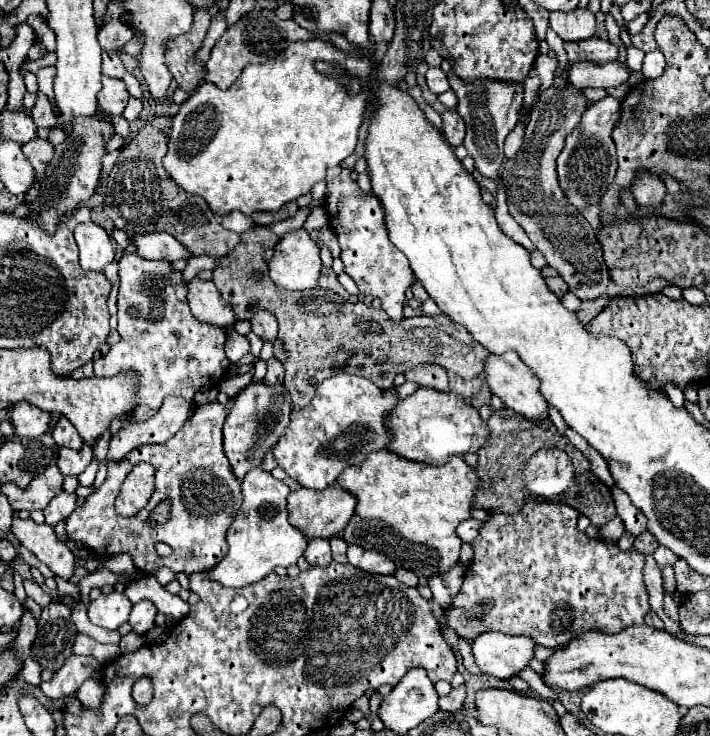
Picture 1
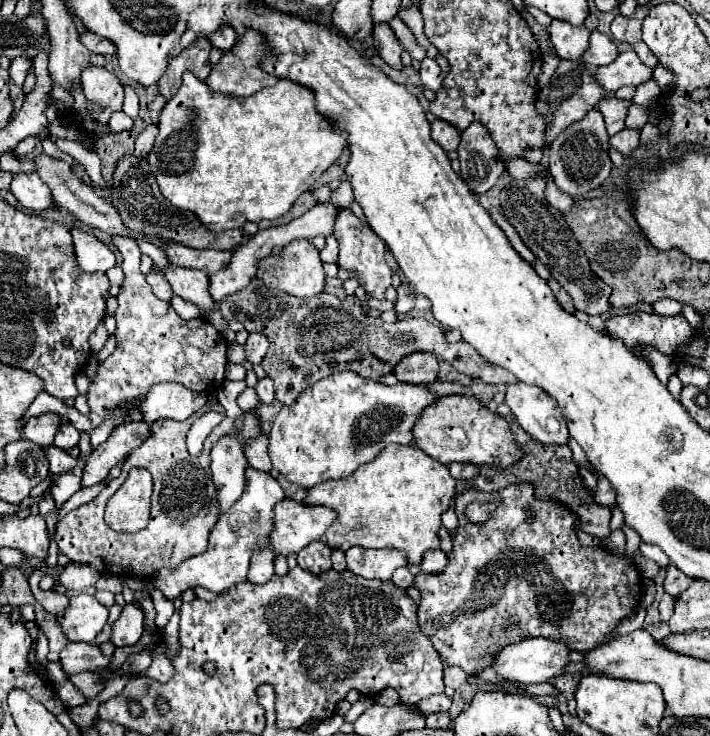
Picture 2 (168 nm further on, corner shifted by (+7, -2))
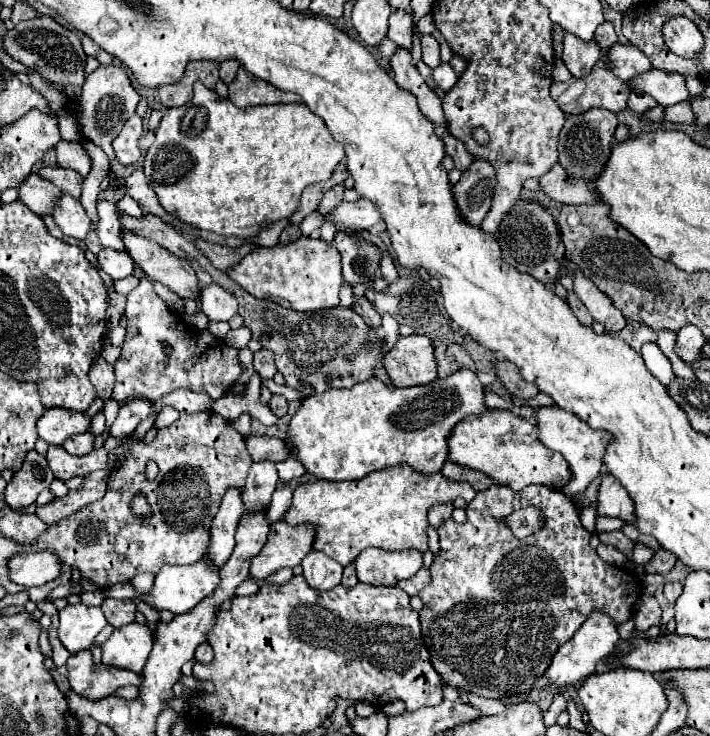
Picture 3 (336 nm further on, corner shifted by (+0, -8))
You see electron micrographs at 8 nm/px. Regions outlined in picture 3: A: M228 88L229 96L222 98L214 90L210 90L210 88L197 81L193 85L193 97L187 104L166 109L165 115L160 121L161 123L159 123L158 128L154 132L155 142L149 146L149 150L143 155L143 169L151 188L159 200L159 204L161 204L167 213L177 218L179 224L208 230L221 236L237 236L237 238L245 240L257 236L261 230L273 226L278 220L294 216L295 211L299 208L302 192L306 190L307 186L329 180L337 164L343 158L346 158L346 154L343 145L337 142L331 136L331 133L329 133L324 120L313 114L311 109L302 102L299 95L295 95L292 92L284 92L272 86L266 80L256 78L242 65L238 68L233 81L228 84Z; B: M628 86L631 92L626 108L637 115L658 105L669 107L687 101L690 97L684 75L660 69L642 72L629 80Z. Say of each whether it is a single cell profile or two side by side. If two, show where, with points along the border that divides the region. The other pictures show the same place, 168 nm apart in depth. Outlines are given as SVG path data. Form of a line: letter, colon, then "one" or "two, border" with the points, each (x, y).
A: two, border (228, 97), (238, 107), (280, 102), (301, 102)
B: two, border (631, 91), (633, 89), (644, 91), (656, 101), (657, 105)

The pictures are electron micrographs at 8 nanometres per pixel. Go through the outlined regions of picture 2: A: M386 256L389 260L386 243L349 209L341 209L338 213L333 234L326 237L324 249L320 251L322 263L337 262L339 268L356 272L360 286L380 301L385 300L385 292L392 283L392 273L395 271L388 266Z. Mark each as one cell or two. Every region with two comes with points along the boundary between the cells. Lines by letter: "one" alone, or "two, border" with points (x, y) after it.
A: two, border (332, 235), (335, 237), (338, 245), (337, 261)

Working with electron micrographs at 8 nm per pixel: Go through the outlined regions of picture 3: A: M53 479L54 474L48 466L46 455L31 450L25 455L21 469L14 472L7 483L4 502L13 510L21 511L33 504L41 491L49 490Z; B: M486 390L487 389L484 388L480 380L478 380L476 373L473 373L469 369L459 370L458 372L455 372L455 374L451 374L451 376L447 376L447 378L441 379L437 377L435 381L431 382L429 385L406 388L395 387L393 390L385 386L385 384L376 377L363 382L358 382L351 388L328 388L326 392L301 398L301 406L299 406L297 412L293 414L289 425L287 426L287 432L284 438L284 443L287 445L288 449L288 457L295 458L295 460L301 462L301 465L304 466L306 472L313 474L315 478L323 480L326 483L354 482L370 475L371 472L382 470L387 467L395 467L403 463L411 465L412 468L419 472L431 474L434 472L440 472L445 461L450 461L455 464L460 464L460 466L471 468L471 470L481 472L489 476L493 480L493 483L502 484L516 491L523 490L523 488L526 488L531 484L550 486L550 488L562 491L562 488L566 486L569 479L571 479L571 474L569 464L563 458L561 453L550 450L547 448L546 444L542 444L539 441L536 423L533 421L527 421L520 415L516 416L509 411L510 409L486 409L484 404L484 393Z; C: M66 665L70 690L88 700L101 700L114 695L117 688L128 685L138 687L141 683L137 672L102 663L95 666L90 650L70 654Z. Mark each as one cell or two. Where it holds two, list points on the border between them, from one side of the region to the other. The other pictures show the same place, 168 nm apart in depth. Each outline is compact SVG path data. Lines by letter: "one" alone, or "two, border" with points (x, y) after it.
A: one
B: two, border (485, 408), (479, 414), (465, 416), (450, 430), (445, 441), (448, 460)
C: one

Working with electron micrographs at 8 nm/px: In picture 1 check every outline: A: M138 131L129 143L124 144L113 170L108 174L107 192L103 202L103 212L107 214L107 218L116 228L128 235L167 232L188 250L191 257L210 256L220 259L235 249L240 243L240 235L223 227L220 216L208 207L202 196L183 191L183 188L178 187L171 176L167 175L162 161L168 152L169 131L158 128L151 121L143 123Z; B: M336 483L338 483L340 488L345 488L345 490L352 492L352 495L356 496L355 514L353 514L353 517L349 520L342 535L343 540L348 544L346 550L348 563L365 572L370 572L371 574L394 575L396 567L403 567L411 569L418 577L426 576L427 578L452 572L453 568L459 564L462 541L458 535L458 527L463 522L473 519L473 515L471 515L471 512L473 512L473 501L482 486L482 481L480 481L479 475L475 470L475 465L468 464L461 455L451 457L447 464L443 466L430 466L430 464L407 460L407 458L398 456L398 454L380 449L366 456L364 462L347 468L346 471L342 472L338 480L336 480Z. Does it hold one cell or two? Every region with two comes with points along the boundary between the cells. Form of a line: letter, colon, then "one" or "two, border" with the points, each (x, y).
A: one
B: two, border (348, 545), (361, 545), (367, 549), (380, 552), (395, 567)

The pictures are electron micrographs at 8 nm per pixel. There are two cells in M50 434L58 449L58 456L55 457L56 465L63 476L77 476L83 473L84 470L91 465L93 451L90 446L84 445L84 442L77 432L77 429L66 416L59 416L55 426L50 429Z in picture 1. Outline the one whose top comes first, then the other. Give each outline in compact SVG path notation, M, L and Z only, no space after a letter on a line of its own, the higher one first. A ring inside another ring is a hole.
M59 416L59 419L55 423L55 426L50 429L50 434L53 436L53 440L56 447L67 447L75 450L80 450L83 447L84 442L77 432L77 429L66 416Z
M83 445L80 450L58 447L56 465L63 476L77 476L91 465L93 451L90 446Z

